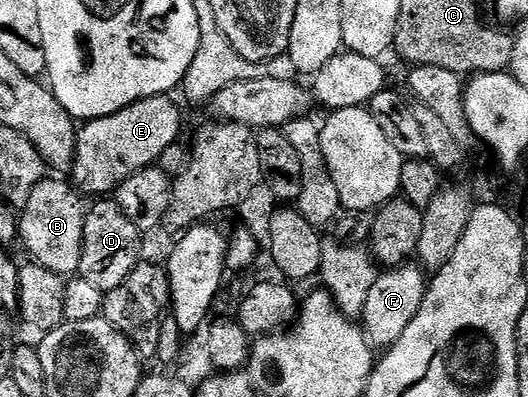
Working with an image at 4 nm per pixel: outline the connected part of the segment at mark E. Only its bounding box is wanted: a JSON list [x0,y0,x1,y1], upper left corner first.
[69,96,180,196]

